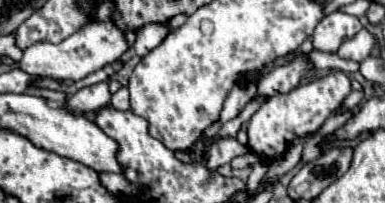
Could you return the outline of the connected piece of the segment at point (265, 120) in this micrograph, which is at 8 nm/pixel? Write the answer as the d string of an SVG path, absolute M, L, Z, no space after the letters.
M335 69L329 75L303 83L285 95L269 97L249 121L249 129L247 129L249 145L247 147L253 153L261 155L265 161L269 161L273 157L281 157L289 149L295 135L305 135L305 133L317 131L323 125L323 121L341 105L341 101L349 93L351 93L349 75Z

